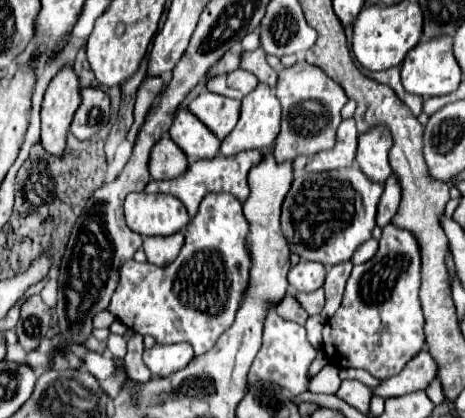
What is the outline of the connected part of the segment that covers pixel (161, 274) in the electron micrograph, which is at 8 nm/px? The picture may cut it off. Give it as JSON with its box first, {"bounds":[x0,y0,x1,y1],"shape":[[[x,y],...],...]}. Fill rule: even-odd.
{"bounds":[108,194,250,356],"shape":[[[208,194],[208,196],[200,202],[198,214],[196,214],[196,216],[192,218],[192,222],[186,226],[184,246],[182,246],[178,258],[176,258],[170,266],[162,266],[162,268],[160,268],[160,266],[154,266],[154,264],[150,264],[150,262],[140,264],[140,262],[136,262],[136,260],[128,260],[128,262],[122,264],[122,268],[120,268],[120,282],[118,282],[118,288],[116,288],[114,296],[112,296],[112,302],[110,302],[110,306],[108,306],[108,312],[112,312],[112,314],[114,314],[122,324],[126,324],[128,328],[130,328],[130,316],[134,316],[132,330],[138,332],[138,334],[144,334],[144,336],[146,336],[146,334],[154,336],[158,344],[190,342],[190,344],[194,346],[196,356],[204,354],[206,350],[210,350],[210,348],[216,344],[216,340],[220,338],[220,334],[232,324],[234,314],[236,314],[236,310],[240,308],[242,294],[244,294],[246,284],[248,284],[248,270],[250,270],[250,256],[248,256],[248,252],[246,252],[246,234],[248,234],[248,222],[246,222],[246,218],[244,218],[244,214],[242,214],[242,202],[238,202],[238,198],[234,198],[234,196],[230,196],[230,194]]]}

